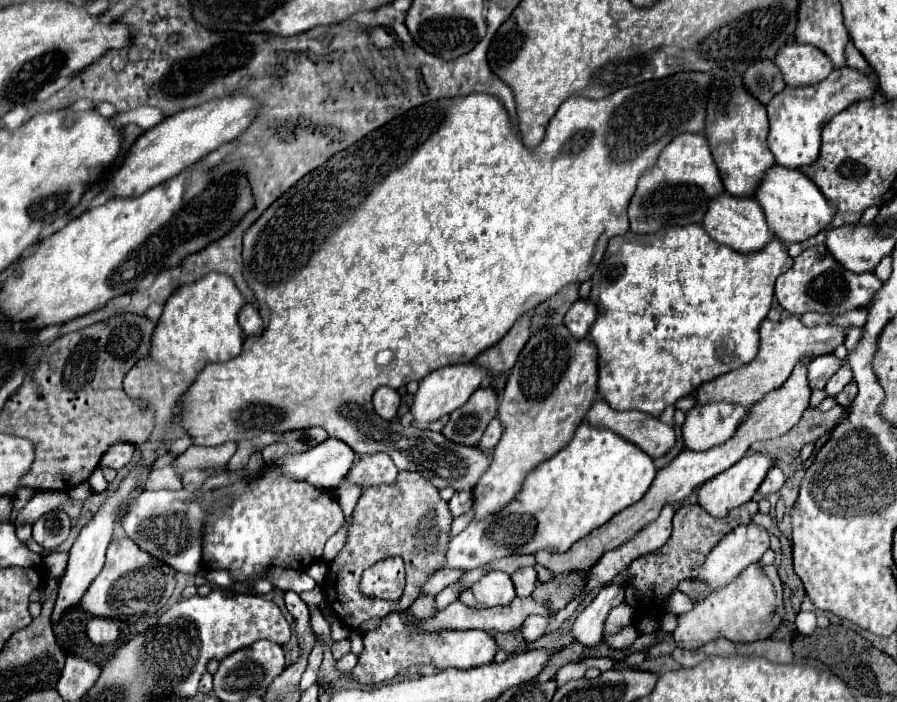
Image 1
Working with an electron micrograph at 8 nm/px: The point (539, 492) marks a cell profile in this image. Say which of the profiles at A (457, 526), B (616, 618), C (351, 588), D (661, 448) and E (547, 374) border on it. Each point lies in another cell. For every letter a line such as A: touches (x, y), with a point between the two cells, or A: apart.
A: touches (461, 530)
B: apart
C: touches (445, 553)
D: touches (620, 436)
E: touches (530, 471)

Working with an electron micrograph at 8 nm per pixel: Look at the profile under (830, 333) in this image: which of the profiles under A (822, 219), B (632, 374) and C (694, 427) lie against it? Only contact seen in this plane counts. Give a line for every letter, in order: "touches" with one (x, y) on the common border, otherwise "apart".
A: apart
B: touches (742, 365)
C: touches (724, 401)

